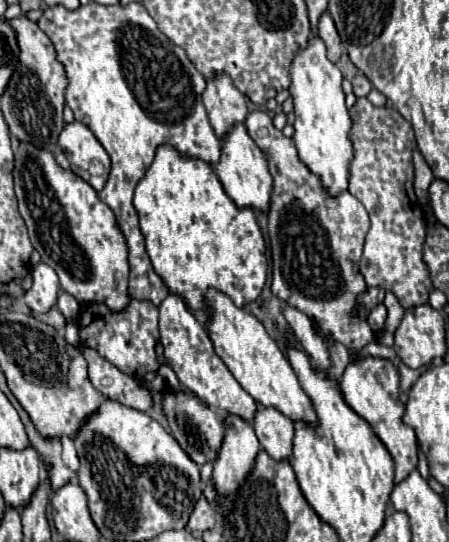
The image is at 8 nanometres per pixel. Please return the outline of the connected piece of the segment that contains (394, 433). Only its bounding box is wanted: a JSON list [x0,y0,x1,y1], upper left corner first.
[339,357,417,483]

